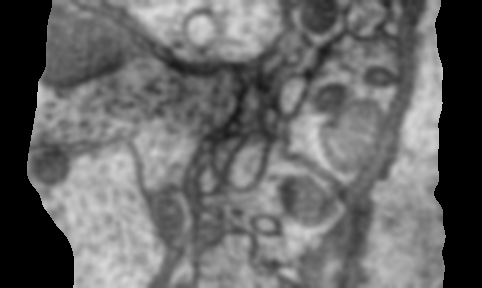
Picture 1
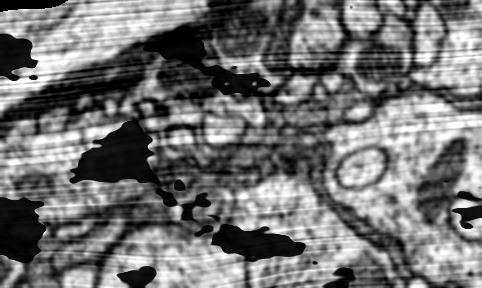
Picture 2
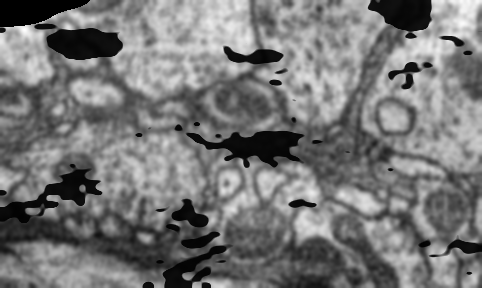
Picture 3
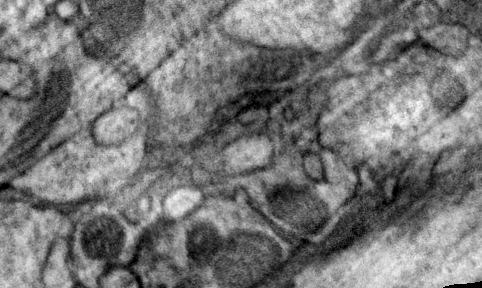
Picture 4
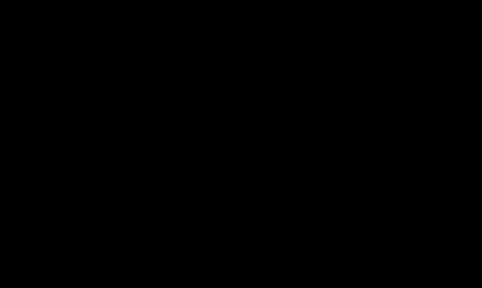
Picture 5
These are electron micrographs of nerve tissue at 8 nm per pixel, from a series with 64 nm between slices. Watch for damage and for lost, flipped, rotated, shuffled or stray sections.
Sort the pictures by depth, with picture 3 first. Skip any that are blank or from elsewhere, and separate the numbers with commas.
3, 2, 4, 1

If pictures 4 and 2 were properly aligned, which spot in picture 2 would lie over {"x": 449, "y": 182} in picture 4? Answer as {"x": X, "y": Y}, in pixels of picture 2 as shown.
{"x": 25, "y": 98}

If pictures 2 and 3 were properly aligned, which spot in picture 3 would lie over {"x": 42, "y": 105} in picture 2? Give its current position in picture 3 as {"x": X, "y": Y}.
{"x": 111, "y": 250}

